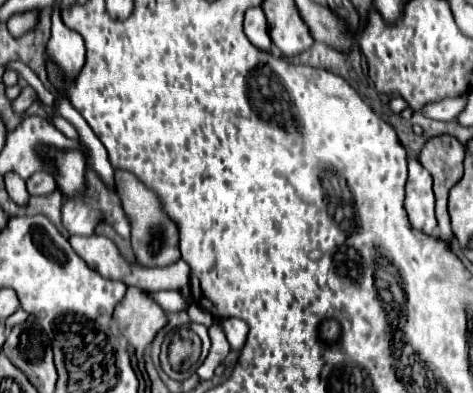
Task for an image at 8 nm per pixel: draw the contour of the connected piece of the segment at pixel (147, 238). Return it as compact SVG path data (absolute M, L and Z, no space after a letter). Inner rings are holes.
M116 171L116 187L130 187L130 227L136 261L150 263L152 267L176 263L180 259L178 231L174 231L174 223L170 223L170 219L162 215L162 209L158 207L158 197L128 171ZM160 255L166 255L166 261L160 261Z

